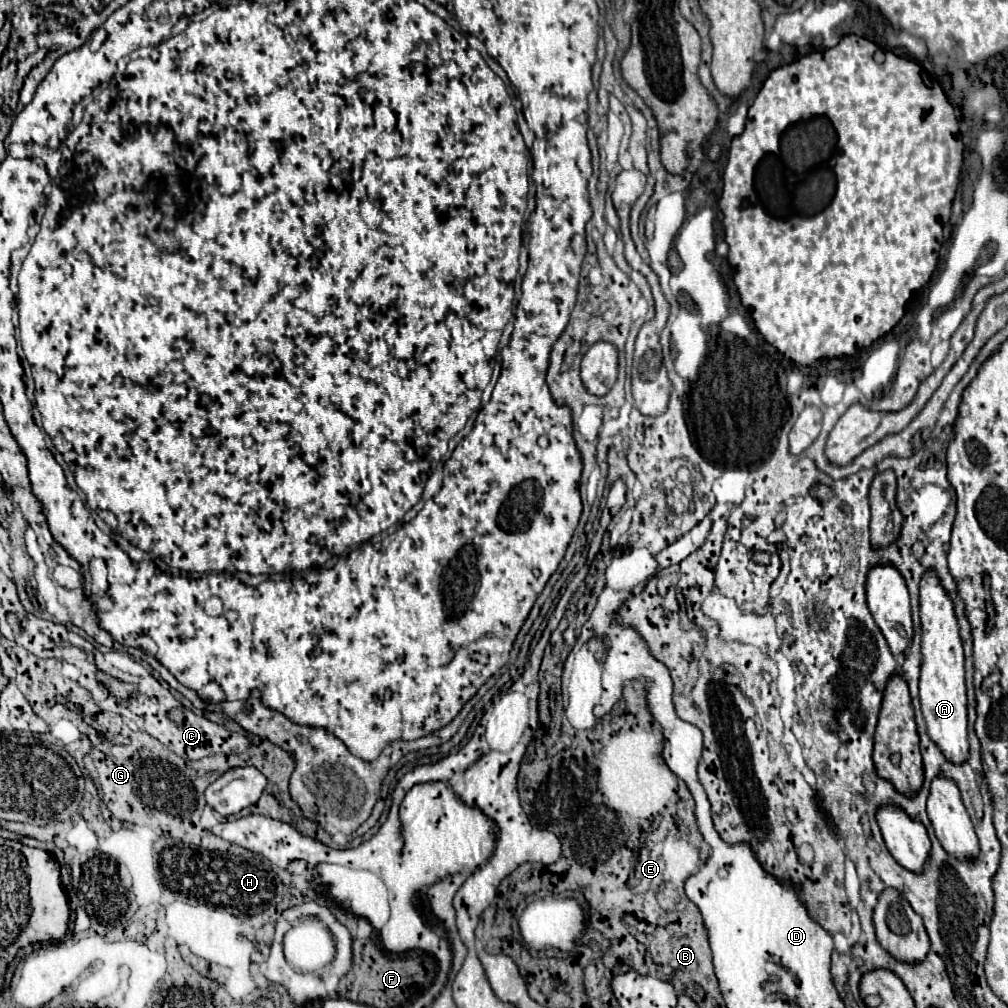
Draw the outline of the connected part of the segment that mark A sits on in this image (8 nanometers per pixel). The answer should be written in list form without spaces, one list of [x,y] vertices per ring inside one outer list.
[[[928,571],[920,581],[920,619],[922,619],[922,673],[920,705],[928,737],[940,747],[944,757],[954,765],[968,761],[970,743],[966,731],[966,687],[964,687],[964,651],[948,593],[940,587],[938,577]]]

